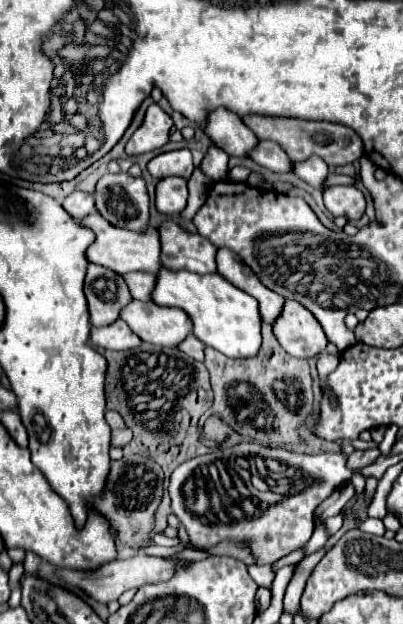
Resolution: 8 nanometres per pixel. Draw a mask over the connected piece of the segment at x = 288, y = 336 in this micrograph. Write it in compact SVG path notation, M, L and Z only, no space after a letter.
M291 300L285 302L273 332L283 350L295 358L319 356L327 346L327 338L319 322L315 322L315 316L305 306Z

